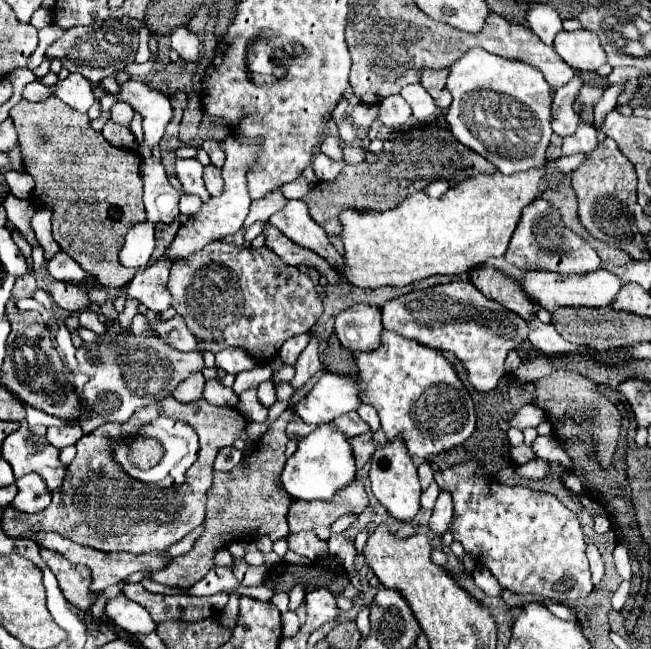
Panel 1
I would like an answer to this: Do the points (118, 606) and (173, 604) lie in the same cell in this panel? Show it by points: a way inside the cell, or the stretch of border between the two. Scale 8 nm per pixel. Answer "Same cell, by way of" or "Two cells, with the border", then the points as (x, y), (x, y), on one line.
Two cells, with the border (123, 593), (128, 599), (134, 601), (134, 603), (139, 603), (139, 605), (142, 605), (149, 612), (149, 615), (154, 619), (154, 622), (158, 624)

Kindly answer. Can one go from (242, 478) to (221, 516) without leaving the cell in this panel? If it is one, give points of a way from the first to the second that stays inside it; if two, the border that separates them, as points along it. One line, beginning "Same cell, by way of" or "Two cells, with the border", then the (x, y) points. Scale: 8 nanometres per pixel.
Same cell, by way of (233, 499)

